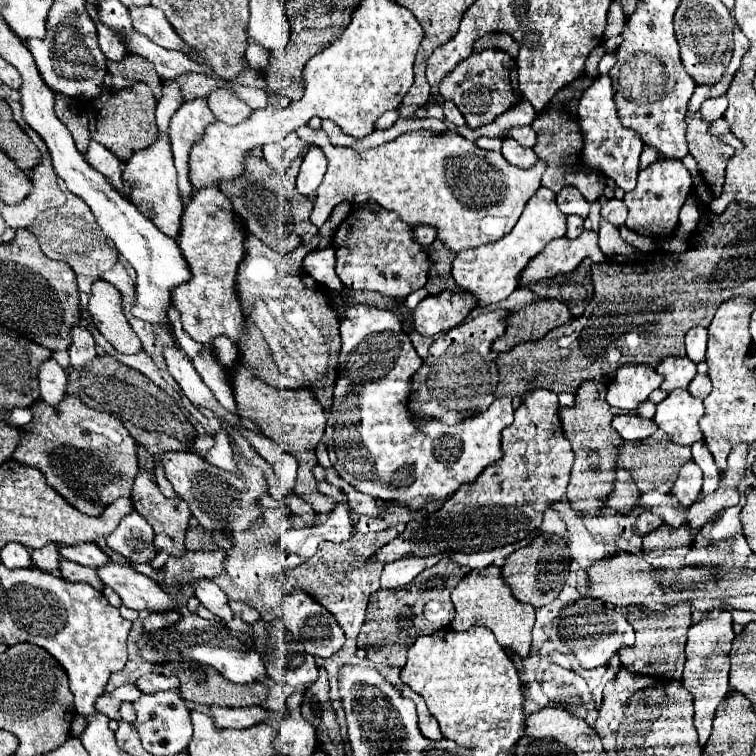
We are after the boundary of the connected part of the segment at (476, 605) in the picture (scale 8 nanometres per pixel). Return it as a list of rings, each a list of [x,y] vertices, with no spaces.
[[[488,566],[484,570],[474,570],[472,574],[464,576],[460,584],[452,590],[452,602],[456,608],[456,618],[450,624],[452,630],[460,632],[472,626],[484,626],[494,632],[498,644],[502,644],[504,650],[512,650],[520,658],[526,658],[530,654],[530,632],[534,626],[536,610],[530,604],[522,604],[512,596],[500,568]]]

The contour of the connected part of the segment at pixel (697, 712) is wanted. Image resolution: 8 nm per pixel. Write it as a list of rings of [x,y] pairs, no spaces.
[[[728,610],[720,612],[712,620],[702,620],[698,624],[692,624],[688,630],[688,644],[686,644],[686,666],[684,666],[684,688],[692,694],[694,700],[694,726],[700,736],[700,746],[704,748],[710,732],[712,732],[712,720],[716,710],[724,704],[726,696],[730,694],[728,686],[728,672],[730,672],[730,648],[734,640],[732,630],[732,616]]]

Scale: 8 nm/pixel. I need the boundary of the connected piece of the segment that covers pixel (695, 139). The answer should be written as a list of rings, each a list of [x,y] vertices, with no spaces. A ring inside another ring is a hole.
[[[700,112],[686,116],[686,142],[712,196],[720,196],[720,190],[724,186],[726,162],[730,160],[734,148],[720,142],[718,136],[710,134],[710,124],[702,120]]]

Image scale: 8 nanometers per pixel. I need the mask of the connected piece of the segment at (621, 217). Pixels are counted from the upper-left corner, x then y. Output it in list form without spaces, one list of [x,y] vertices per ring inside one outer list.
[[[612,198],[612,200],[606,200],[602,204],[602,218],[612,222],[614,226],[622,226],[625,224],[627,218],[627,208],[623,200],[618,198]]]

